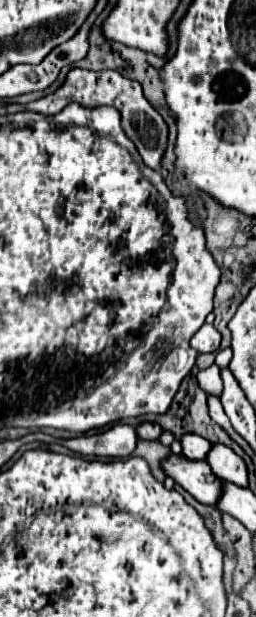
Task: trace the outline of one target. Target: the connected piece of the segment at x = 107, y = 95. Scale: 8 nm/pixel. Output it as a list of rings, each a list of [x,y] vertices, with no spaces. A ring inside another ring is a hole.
[[[72,69],[66,77],[66,83],[52,95],[34,101],[30,105],[24,105],[24,109],[28,111],[36,111],[42,115],[56,115],[60,113],[66,105],[70,103],[82,103],[84,107],[100,107],[100,105],[112,105],[120,111],[122,115],[122,127],[126,131],[126,135],[134,141],[134,145],[138,147],[144,163],[150,169],[158,169],[162,165],[162,157],[166,153],[168,147],[168,125],[164,123],[162,115],[150,105],[150,101],[146,101],[142,87],[138,85],[138,81],[132,81],[128,77],[122,77],[118,71],[86,71],[86,69]]]

